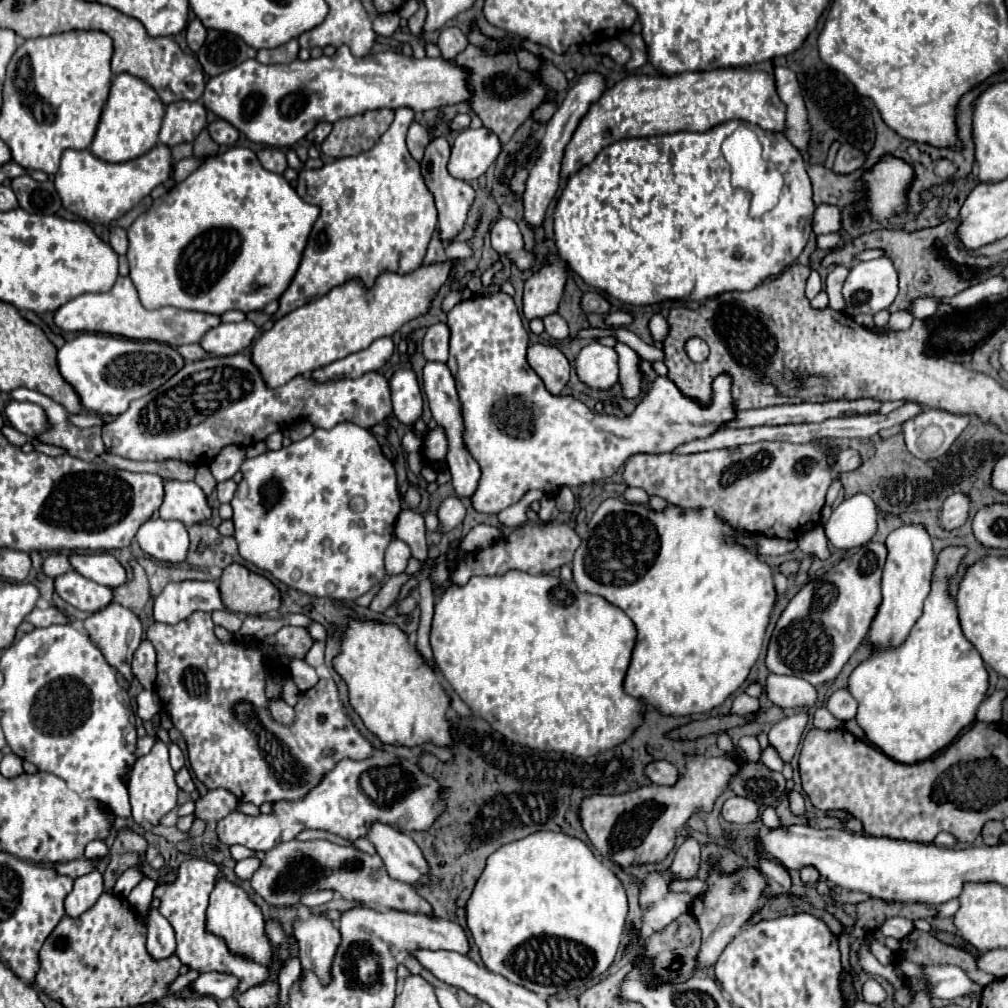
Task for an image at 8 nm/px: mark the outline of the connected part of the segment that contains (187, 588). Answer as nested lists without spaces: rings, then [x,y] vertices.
[[[181,581],[169,583],[155,597],[153,619],[159,623],[175,625],[195,611],[221,611],[225,609],[219,585],[213,581]]]

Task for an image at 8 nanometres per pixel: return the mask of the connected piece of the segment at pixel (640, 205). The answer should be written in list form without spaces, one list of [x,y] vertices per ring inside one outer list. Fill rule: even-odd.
[[[727,121],[727,123],[721,123],[705,133],[679,131],[679,133],[663,135],[663,137],[655,137],[655,139],[631,137],[631,139],[621,139],[621,141],[601,149],[601,153],[589,165],[581,167],[575,175],[569,177],[569,181],[567,181],[567,185],[565,185],[561,197],[557,199],[557,205],[555,205],[553,233],[555,233],[557,255],[567,263],[567,267],[571,271],[575,271],[587,285],[605,291],[613,299],[619,299],[619,301],[629,303],[629,305],[651,305],[651,303],[659,303],[659,301],[705,301],[705,299],[721,295],[725,291],[751,291],[755,285],[759,285],[767,277],[779,275],[785,267],[789,267],[799,257],[799,253],[803,251],[805,243],[809,239],[813,211],[815,211],[815,203],[811,199],[811,181],[809,181],[809,175],[805,171],[805,161],[803,161],[801,153],[787,141],[787,137],[783,133],[760,130],[760,128],[744,121]],[[745,193],[751,195],[749,215],[753,215],[753,217],[747,215],[747,195]]]

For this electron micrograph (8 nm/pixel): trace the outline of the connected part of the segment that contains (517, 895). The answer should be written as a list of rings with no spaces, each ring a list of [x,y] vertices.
[[[539,831],[539,833],[533,833],[531,837],[513,841],[511,845],[503,845],[503,849],[497,849],[487,859],[487,867],[485,867],[483,875],[477,879],[475,889],[467,901],[467,927],[469,927],[469,933],[475,941],[475,945],[479,947],[481,959],[489,971],[499,973],[505,979],[541,995],[541,997],[551,997],[551,995],[567,995],[567,993],[583,991],[593,985],[593,979],[597,979],[599,975],[603,975],[609,969],[609,965],[615,961],[615,955],[619,951],[619,945],[621,945],[621,939],[625,933],[627,913],[629,913],[629,903],[627,903],[627,893],[623,889],[623,883],[609,867],[605,867],[593,855],[593,851],[581,839],[569,837],[565,833],[555,833],[555,831]]]

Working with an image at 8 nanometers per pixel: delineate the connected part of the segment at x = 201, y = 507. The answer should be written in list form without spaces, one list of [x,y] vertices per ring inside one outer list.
[[[167,481],[159,515],[161,519],[177,519],[189,527],[211,519],[211,507],[207,495],[195,481]]]

